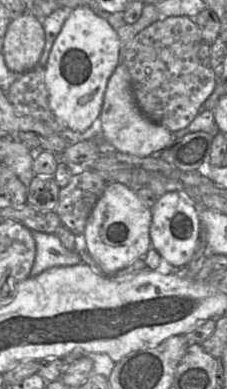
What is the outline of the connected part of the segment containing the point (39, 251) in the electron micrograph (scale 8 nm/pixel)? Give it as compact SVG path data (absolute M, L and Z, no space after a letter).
M32 232L36 242L36 257L30 272L36 277L53 267L73 266L82 263L75 251L66 249L55 233Z

